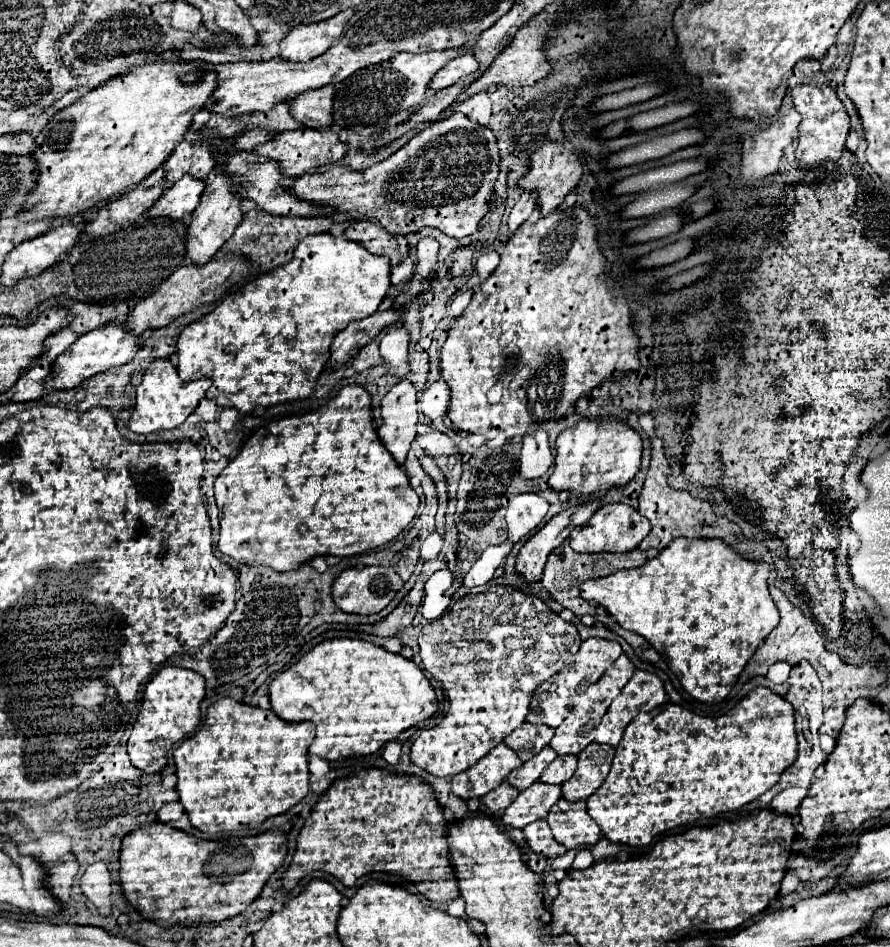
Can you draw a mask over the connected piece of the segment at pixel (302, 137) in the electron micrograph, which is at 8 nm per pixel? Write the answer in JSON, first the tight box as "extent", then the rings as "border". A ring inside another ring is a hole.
{"extent":[254,127,348,177],"border":[[[302,127],[302,129],[296,129],[296,131],[272,135],[270,141],[256,145],[254,151],[258,155],[262,155],[262,157],[280,161],[280,167],[282,167],[284,175],[300,177],[304,173],[312,173],[312,171],[318,171],[324,165],[340,161],[348,151],[348,143],[342,143],[332,129],[308,129],[308,127]]]}

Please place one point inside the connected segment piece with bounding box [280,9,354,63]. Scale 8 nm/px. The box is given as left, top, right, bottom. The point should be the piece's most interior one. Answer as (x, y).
(305, 42)

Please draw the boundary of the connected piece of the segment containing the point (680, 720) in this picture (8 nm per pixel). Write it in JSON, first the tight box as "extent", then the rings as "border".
{"extent":[586,685,798,847],"border":[[[758,685],[756,689],[752,689],[726,715],[720,715],[720,717],[714,717],[714,719],[712,717],[700,717],[700,715],[696,715],[696,713],[692,713],[692,711],[680,707],[680,705],[668,703],[664,707],[658,707],[658,709],[650,711],[650,713],[640,713],[638,717],[634,717],[630,721],[630,725],[624,729],[620,745],[616,747],[614,763],[612,763],[612,769],[610,769],[608,777],[604,779],[604,785],[600,785],[600,789],[596,789],[596,793],[586,799],[586,807],[588,807],[590,817],[600,825],[606,839],[610,839],[614,843],[634,845],[634,847],[646,847],[646,845],[650,845],[650,841],[658,833],[662,833],[666,829],[674,829],[678,825],[688,825],[688,823],[694,823],[694,821],[700,821],[700,819],[708,819],[712,815],[718,815],[718,813],[724,813],[724,811],[736,811],[742,805],[758,799],[764,791],[768,791],[780,779],[784,769],[788,769],[796,761],[796,749],[798,747],[796,747],[796,731],[794,731],[794,709],[788,701],[784,701],[784,697],[776,695],[774,691],[770,691],[764,685]]]}

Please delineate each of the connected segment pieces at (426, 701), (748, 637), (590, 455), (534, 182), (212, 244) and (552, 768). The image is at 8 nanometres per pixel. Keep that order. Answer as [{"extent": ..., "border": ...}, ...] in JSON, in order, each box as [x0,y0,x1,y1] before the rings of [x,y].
[{"extent":[268,639,438,761],"border":[[[326,639],[318,643],[298,663],[272,679],[268,695],[272,711],[280,719],[316,723],[316,743],[310,745],[310,755],[326,761],[374,753],[384,743],[396,739],[404,729],[418,725],[438,711],[436,693],[422,669],[412,659],[406,659],[400,653],[390,653],[362,639]]]},{"extent":[580,537,778,703],"border":[[[678,537],[642,567],[620,569],[608,577],[584,581],[580,585],[580,595],[586,601],[604,605],[624,629],[648,639],[648,643],[666,657],[668,667],[694,699],[718,703],[730,693],[740,671],[764,637],[778,625],[778,609],[768,593],[766,579],[766,563],[742,557],[730,545],[724,545],[724,541]]]},{"extent":[548,415,642,495],"border":[[[612,415],[600,421],[582,417],[574,427],[568,427],[558,435],[554,471],[548,483],[556,491],[568,489],[572,495],[592,495],[598,489],[626,485],[640,469],[642,447],[640,433],[622,419]]]},{"extent":[518,141,582,215],"border":[[[548,141],[540,149],[536,149],[536,153],[532,153],[530,171],[518,181],[518,185],[526,191],[536,191],[542,215],[548,215],[578,185],[580,177],[582,177],[582,165],[580,165],[580,157],[574,151],[574,147],[568,145],[568,143],[560,145],[558,141]]]},{"extent":[186,165,244,265],"border":[[[220,165],[216,167],[216,179],[204,189],[200,205],[196,207],[196,211],[192,213],[192,221],[188,227],[188,241],[186,241],[186,255],[190,261],[202,265],[208,263],[216,251],[232,237],[236,225],[242,221],[244,211],[242,211],[242,197],[236,197],[236,193],[232,193],[232,189],[228,191],[228,177],[224,177],[224,173],[220,173]]]},{"extent":[540,757,578,785],"border":[[[556,757],[546,769],[544,773],[540,775],[540,781],[542,783],[554,783],[554,785],[560,785],[564,781],[568,781],[574,771],[576,771],[576,763],[578,763],[578,757]]]}]

